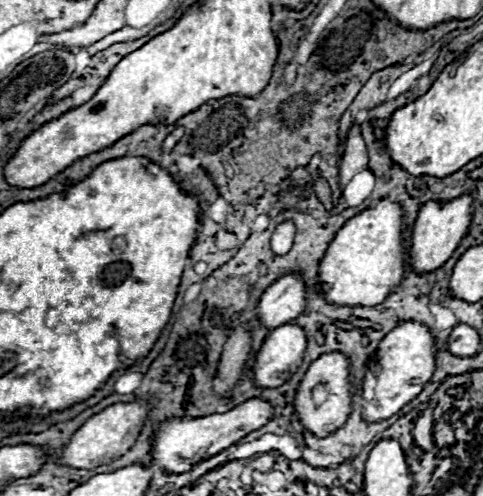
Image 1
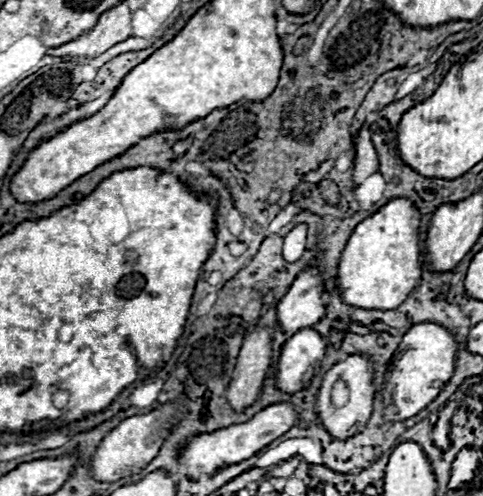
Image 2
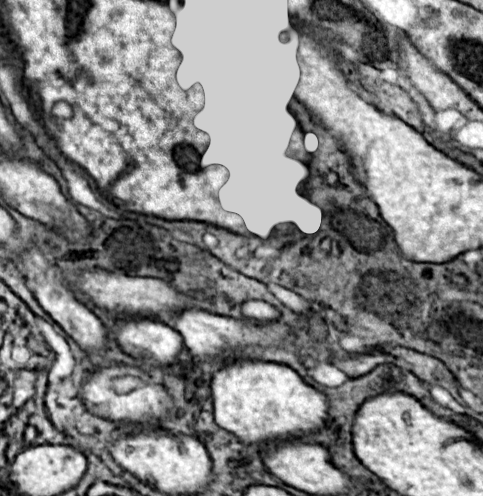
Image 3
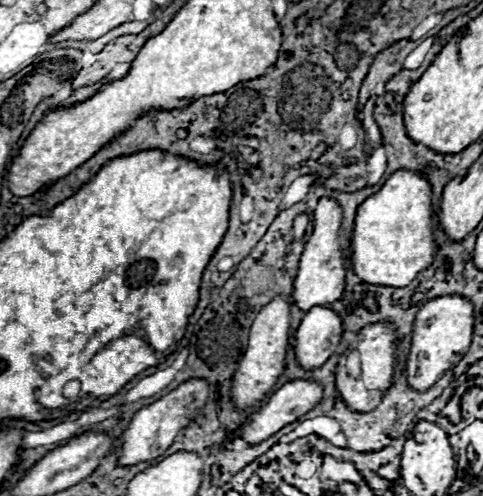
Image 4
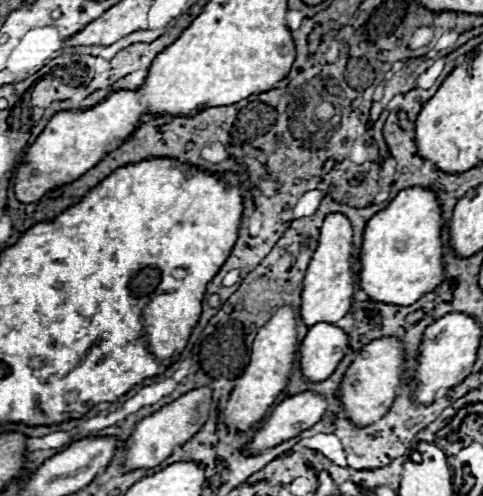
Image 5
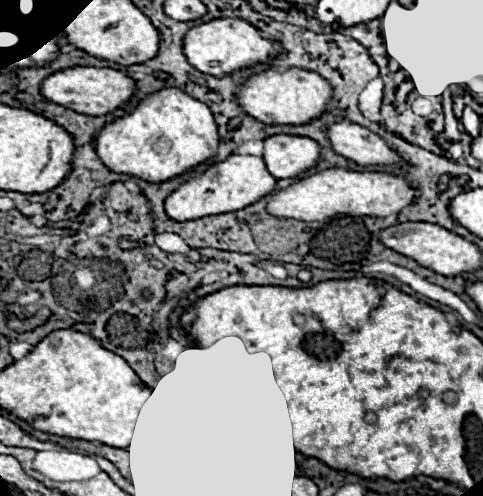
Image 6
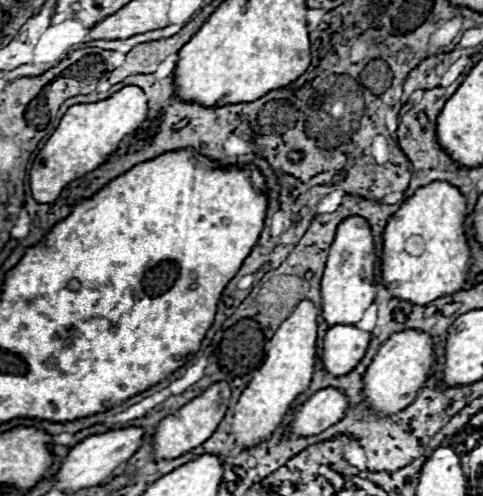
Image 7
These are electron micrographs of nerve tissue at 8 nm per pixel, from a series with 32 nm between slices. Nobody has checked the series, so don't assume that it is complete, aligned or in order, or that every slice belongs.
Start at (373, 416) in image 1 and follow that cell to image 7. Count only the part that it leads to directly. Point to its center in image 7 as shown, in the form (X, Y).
(474, 344)

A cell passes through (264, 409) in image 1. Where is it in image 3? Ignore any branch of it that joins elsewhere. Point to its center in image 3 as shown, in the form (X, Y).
(81, 325)

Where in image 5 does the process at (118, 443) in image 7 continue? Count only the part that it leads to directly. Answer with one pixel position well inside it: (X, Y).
(71, 471)

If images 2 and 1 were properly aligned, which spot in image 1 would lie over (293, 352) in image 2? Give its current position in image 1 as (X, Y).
(277, 345)

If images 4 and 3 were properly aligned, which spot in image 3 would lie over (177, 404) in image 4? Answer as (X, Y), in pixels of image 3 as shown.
(64, 215)

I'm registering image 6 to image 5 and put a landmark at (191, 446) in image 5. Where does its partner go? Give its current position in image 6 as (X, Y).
(442, 221)

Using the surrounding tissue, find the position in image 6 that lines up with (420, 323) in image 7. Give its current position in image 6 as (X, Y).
(224, 101)

